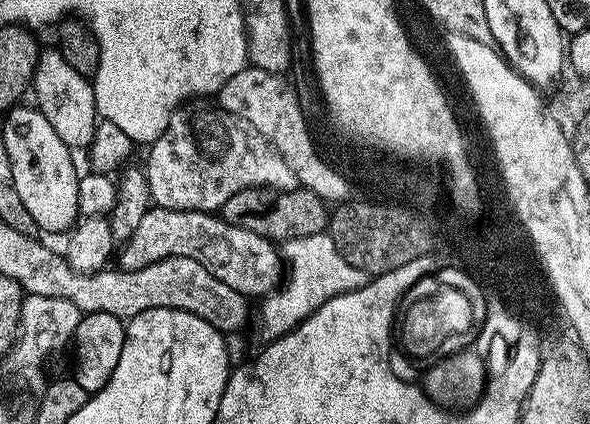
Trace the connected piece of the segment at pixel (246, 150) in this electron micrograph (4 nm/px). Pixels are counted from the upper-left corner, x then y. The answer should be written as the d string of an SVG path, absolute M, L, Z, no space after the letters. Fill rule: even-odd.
M183 106L170 115L166 132L149 145L144 163L150 199L157 207L185 212L217 213L224 202L234 194L249 188L271 188L275 192L288 192L299 187L296 174L273 146L251 134L235 117L217 106L189 108Z

